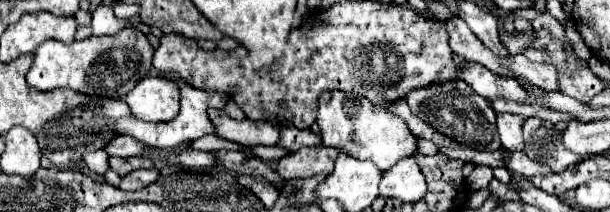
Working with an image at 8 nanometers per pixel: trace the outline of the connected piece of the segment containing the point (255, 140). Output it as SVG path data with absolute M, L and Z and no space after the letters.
M214 108L210 110L210 120L216 128L216 136L240 146L276 146L278 142L278 128L264 120L234 120L226 112Z

